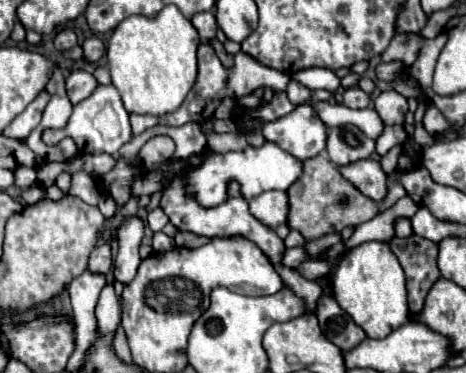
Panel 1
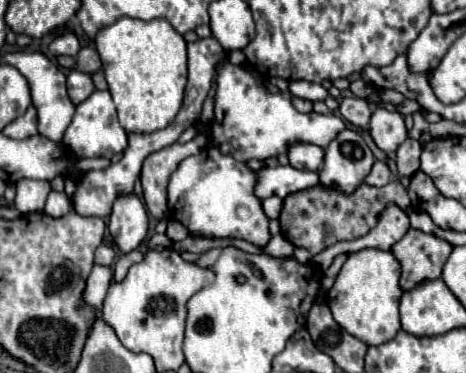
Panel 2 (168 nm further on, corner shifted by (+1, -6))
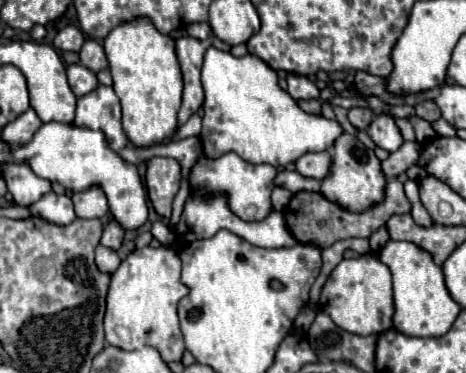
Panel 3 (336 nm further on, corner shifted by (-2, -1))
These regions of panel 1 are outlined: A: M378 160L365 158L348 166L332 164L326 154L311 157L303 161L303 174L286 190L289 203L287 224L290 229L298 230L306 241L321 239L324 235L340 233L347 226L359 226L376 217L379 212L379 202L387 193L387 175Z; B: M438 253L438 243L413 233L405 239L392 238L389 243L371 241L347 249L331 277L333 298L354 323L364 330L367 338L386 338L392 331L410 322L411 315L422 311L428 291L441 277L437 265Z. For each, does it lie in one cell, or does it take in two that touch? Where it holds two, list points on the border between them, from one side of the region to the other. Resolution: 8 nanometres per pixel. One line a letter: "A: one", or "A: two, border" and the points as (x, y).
A: two, border (339, 167), (339, 171), (360, 191), (378, 202)
B: two, border (389, 243), (390, 250), (395, 255), (405, 276), (406, 301), (408, 311), (411, 314)

